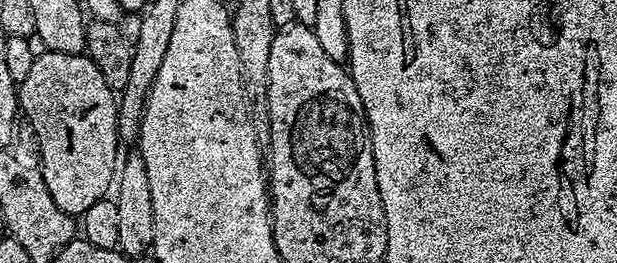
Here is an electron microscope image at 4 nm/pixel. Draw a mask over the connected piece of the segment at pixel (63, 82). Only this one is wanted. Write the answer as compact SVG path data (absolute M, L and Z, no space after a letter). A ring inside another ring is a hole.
M39 53L28 77L18 86L18 104L38 137L44 184L59 208L80 216L96 200L107 197L106 189L111 189L120 162L118 98L93 60L85 53Z

